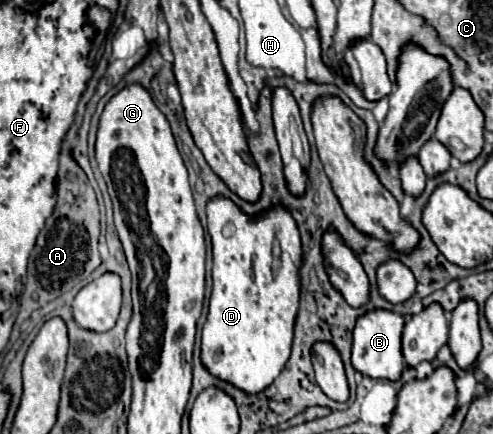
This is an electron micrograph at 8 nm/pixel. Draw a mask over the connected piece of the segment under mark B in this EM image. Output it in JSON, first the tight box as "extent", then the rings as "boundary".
{"extent":[352,309,404,381],"boundary":[[[376,309],[366,313],[358,319],[354,329],[354,345],[352,345],[352,367],[368,377],[374,379],[388,379],[398,381],[404,369],[404,357],[400,351],[400,339],[402,339],[402,327],[404,317],[396,315],[392,311]]]}

